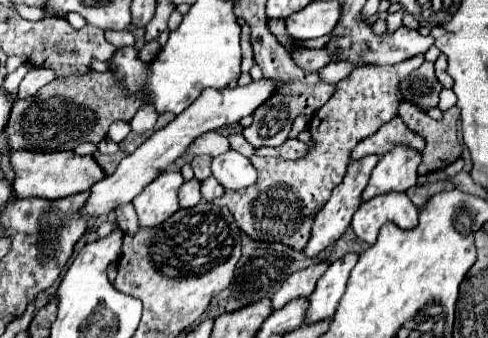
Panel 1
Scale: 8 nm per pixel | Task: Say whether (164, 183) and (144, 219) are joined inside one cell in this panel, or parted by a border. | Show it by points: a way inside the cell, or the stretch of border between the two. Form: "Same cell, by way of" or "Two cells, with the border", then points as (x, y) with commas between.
Same cell, by way of (156, 202)

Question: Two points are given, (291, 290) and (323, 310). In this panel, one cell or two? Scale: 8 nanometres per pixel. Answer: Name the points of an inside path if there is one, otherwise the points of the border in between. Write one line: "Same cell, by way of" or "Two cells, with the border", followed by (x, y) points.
Two cells, with the border (307, 297), (313, 293), (317, 280), (327, 271), (329, 264)

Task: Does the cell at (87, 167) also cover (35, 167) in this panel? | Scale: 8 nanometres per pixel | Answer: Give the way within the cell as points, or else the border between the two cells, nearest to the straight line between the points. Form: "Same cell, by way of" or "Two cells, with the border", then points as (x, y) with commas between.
Same cell, by way of (61, 173)

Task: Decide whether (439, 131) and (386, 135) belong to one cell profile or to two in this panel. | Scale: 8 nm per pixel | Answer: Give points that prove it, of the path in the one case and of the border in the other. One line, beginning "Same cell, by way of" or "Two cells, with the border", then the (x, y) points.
Two cells, with the border (398, 115), (409, 130), (425, 139), (425, 149), (420, 151)

